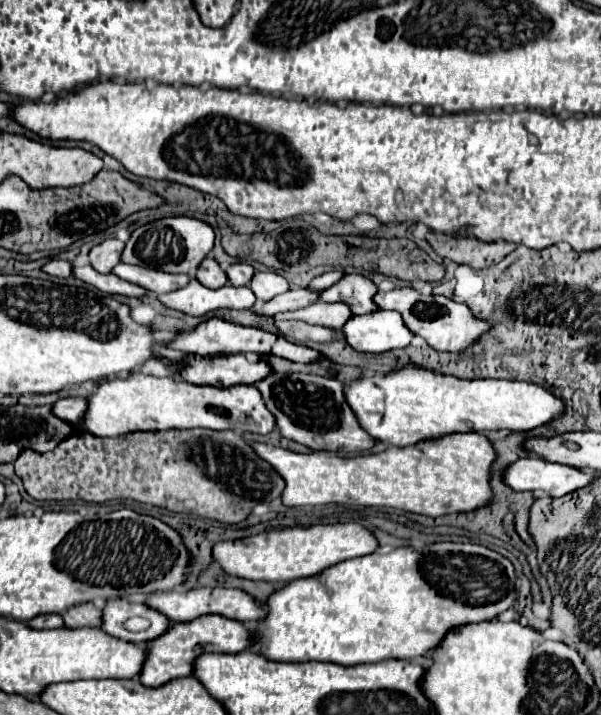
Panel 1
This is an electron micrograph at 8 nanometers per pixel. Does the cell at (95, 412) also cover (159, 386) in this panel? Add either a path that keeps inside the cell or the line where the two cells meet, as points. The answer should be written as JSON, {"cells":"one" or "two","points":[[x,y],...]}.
{"cells":"one","points":[[128,404]]}

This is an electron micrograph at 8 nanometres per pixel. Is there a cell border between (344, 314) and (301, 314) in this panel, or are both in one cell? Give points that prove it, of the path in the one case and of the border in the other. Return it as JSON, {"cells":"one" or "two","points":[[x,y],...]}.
{"cells":"one","points":[[323,313]]}

